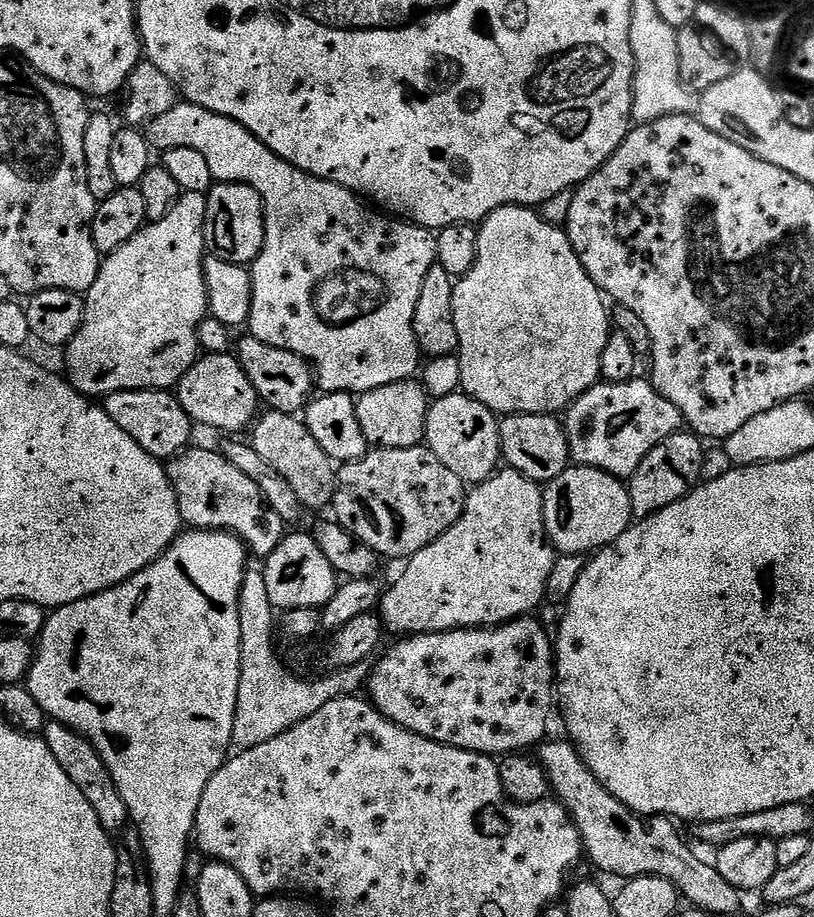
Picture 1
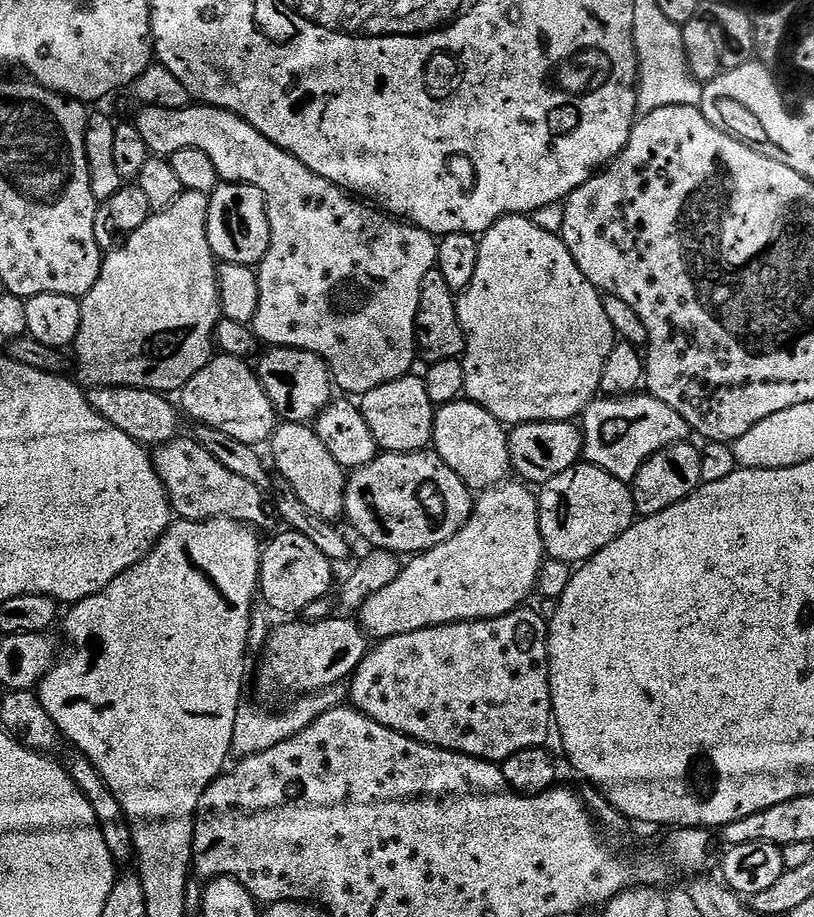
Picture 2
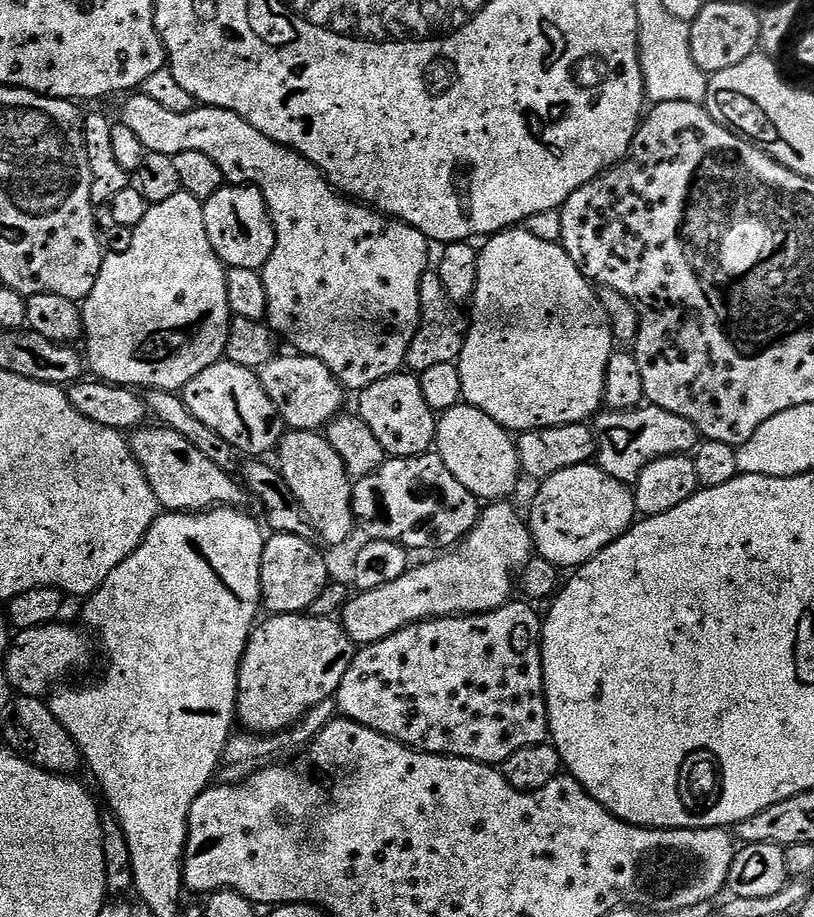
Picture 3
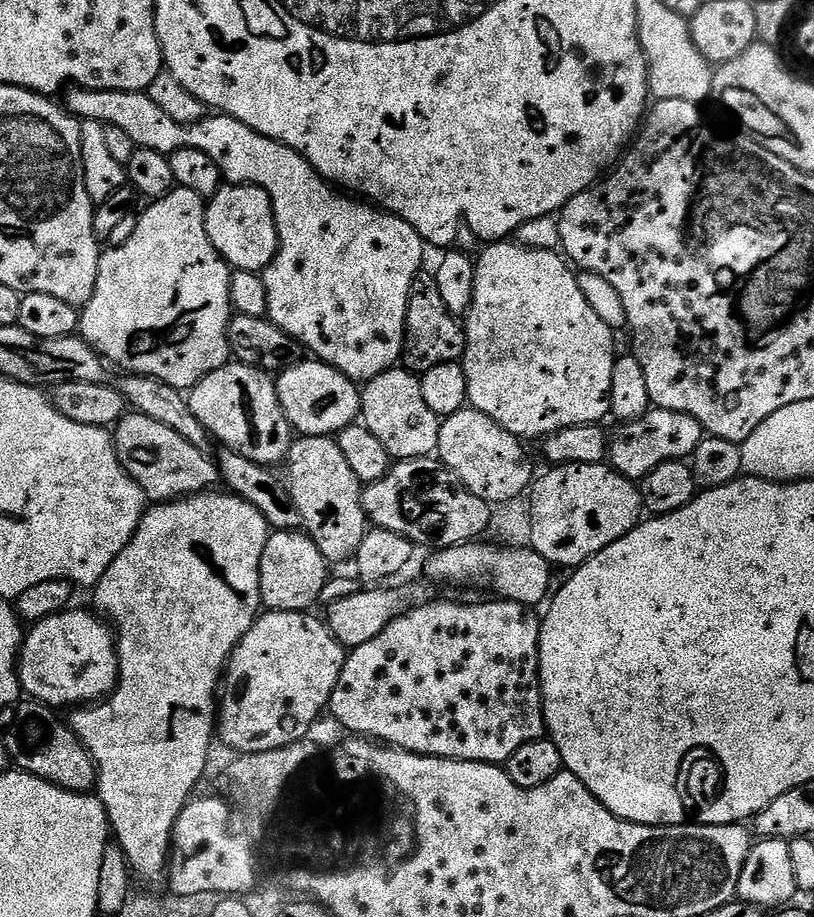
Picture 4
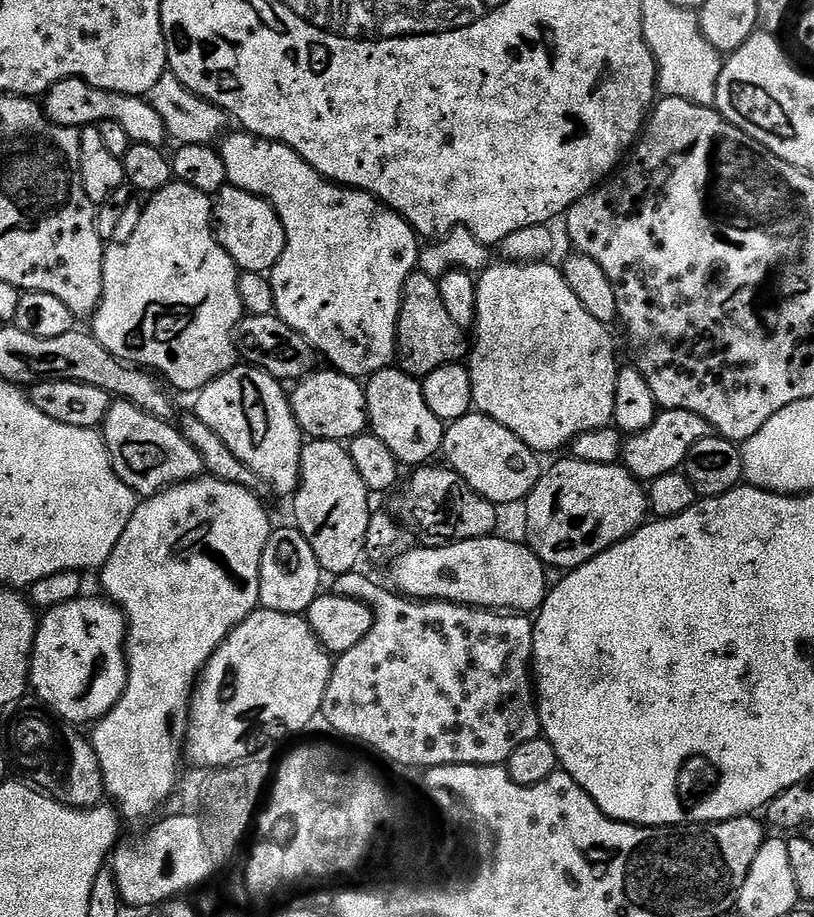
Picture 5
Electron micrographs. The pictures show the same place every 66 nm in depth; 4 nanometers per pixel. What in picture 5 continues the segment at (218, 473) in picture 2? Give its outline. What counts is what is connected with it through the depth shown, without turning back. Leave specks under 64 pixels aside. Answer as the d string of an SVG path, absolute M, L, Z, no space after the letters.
M113 399L109 403L108 413L102 425L102 435L118 478L122 478L122 482L126 482L126 486L130 486L137 497L157 496L165 488L185 484L188 480L197 479L204 472L203 458L198 454L198 450L194 450L192 443L184 437L175 423L154 418L125 400Z

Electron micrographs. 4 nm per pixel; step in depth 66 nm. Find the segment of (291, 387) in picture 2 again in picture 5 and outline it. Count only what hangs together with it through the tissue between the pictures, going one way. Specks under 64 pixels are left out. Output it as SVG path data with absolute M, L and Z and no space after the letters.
M313 370L293 387L297 387L296 389L291 389L292 412L296 415L300 431L304 433L305 437L313 440L347 442L353 440L355 436L362 435L368 428L368 407L364 397L364 384L357 377L343 376L341 372L335 370L327 371L319 372L319 370Z

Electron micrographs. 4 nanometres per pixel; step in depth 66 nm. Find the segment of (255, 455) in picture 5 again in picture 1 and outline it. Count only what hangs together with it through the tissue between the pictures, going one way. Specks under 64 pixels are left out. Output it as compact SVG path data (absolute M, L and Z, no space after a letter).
M204 354L184 375L174 389L182 410L197 425L221 428L224 434L240 434L257 419L258 397L250 378L242 370L240 361L232 354Z

